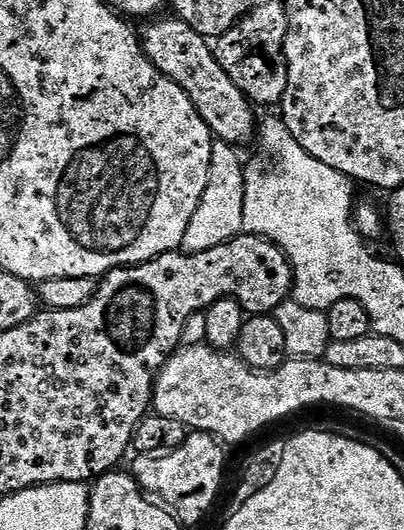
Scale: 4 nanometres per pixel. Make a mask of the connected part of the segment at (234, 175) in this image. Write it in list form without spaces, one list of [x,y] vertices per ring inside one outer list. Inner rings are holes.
[[[213,142],[210,153],[210,177],[206,181],[206,193],[202,193],[202,201],[198,201],[198,209],[194,209],[194,217],[190,217],[190,225],[186,225],[187,254],[202,253],[206,249],[214,249],[214,245],[222,245],[244,231],[242,221],[242,201],[244,200],[244,166],[235,146],[230,143]]]

